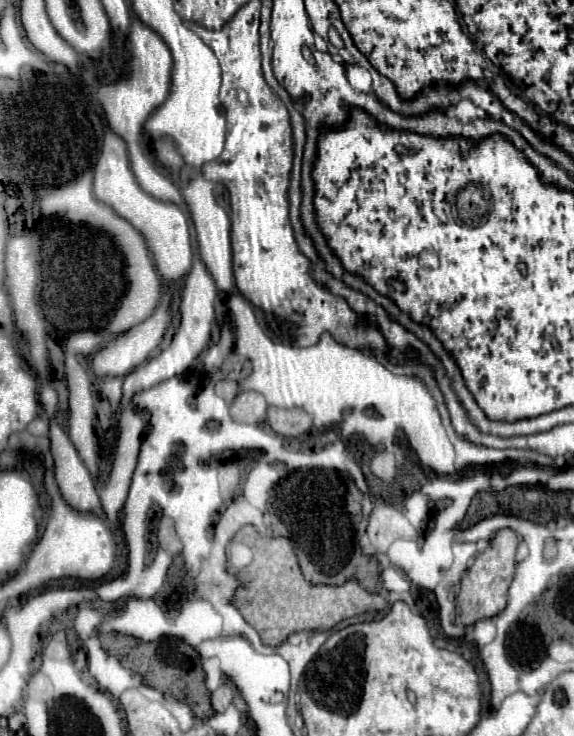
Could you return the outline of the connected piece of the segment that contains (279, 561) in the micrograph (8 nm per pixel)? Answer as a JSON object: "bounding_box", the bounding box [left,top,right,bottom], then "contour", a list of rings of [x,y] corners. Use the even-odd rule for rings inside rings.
{"bounding_box":[228,525,386,647],"contour":[[[252,525],[240,529],[238,537],[232,539],[232,543],[228,545],[228,567],[236,573],[236,577],[240,581],[246,583],[246,587],[238,589],[238,593],[236,593],[236,607],[242,611],[244,619],[260,633],[264,645],[276,647],[276,645],[284,643],[296,631],[332,629],[342,619],[360,615],[364,611],[380,611],[380,609],[386,607],[386,601],[380,593],[366,591],[356,579],[352,579],[344,585],[312,585],[312,583],[308,583],[304,579],[302,571],[300,571],[298,557],[294,555],[294,547],[292,547],[290,539],[286,539],[286,537],[264,537]]]}

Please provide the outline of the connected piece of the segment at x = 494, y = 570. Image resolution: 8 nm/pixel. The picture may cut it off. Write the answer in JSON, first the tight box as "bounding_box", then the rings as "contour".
{"bounding_box":[458,529,518,625],"contour":[[[500,529],[488,543],[488,549],[484,549],[472,563],[472,567],[466,571],[460,593],[458,593],[458,605],[460,605],[460,621],[464,625],[472,625],[474,621],[482,617],[494,617],[498,615],[506,603],[508,603],[508,589],[514,579],[516,569],[516,549],[518,549],[518,535],[512,529]]]}

